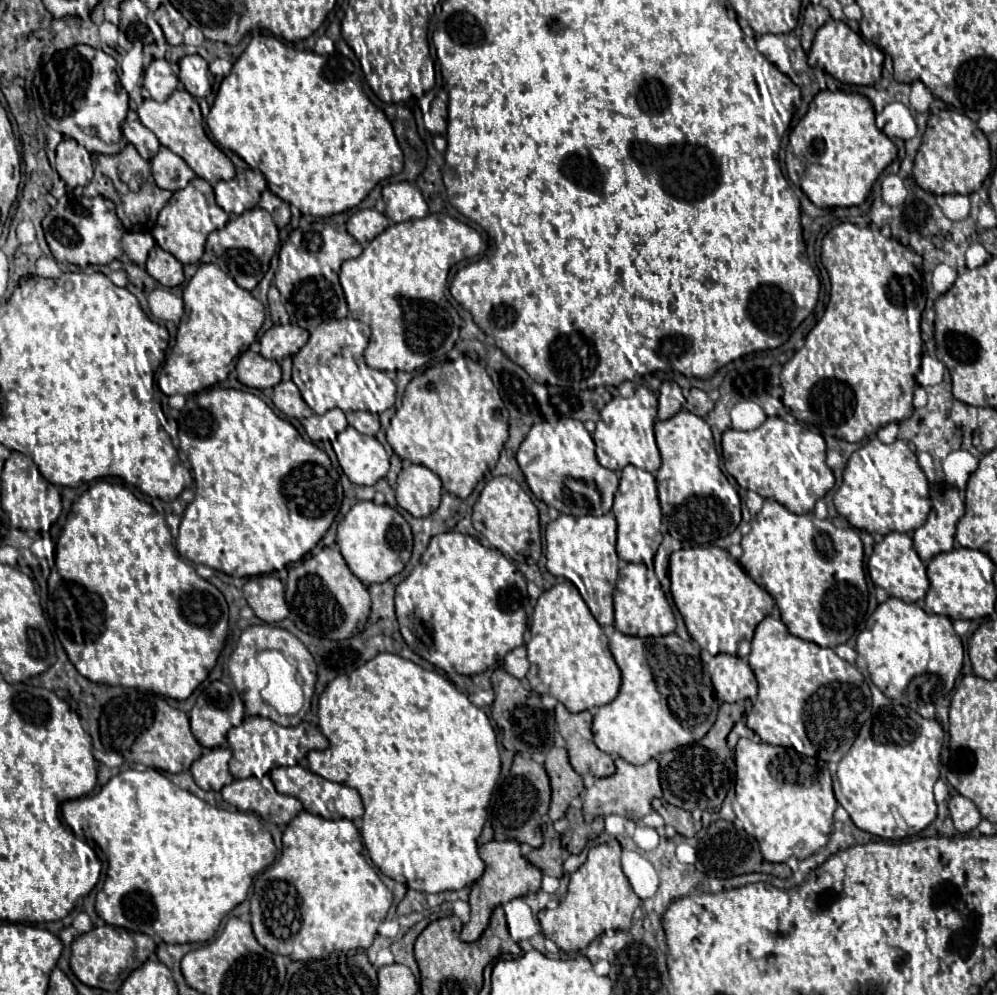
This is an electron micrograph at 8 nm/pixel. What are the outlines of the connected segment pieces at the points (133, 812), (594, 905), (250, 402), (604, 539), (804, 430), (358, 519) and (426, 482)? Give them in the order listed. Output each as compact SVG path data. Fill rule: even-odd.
M152 769L118 773L96 795L66 801L62 817L76 837L80 837L82 825L84 837L98 843L108 857L106 881L95 903L100 917L108 925L158 935L166 943L210 941L224 915L246 899L254 877L276 859L272 835L256 813L216 809Z
M610 839L602 845L594 845L588 851L586 863L576 873L572 873L568 893L560 901L560 905L554 911L542 909L538 913L544 937L552 939L562 951L582 951L592 943L592 939L606 931L630 929L632 913L642 901L630 887L626 875L622 873L620 853L622 847L616 839Z
M215 386L190 395L180 411L178 437L192 470L196 495L182 515L176 551L192 563L208 565L232 577L280 571L312 551L340 511L340 475L332 467L326 451L304 441L286 419L278 417L251 392Z
M612 511L600 517L560 515L546 527L546 569L554 577L564 577L577 587L592 615L602 627L614 625L612 595L619 575L616 530L616 519Z
M777 416L768 417L754 431L726 429L722 435L722 457L726 471L734 477L742 489L756 491L764 499L774 499L780 505L788 507L788 511L792 513L810 513L814 509L814 503L834 487L834 475L826 465L826 443L822 435L800 423L786 423Z
M358 501L346 517L338 523L336 545L348 567L364 579L364 585L384 583L404 569L412 555L412 533L406 519L388 505L376 505L374 501Z
M408 465L398 475L396 501L412 517L428 517L438 509L442 483L436 473L424 465Z

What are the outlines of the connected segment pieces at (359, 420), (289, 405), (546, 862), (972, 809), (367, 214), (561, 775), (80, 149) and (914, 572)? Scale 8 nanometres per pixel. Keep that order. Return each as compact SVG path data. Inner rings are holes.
M352 411L352 413L346 413L346 419L362 435L376 435L378 429L380 429L379 416L368 413L368 411Z
M282 381L274 387L274 397L272 397L274 405L286 415L286 417L296 417L296 419L304 419L312 415L312 409L306 405L306 401L302 399L298 387L292 381Z
M544 823L542 825L544 831L544 845L538 849L532 849L526 859L536 865L544 875L550 877L562 877L564 869L562 869L562 847L560 847L560 835L554 831L552 823Z
M954 795L948 803L948 809L950 809L950 815L952 815L952 821L954 821L954 827L960 831L960 833L970 833L978 827L980 823L980 811L978 807L962 797L962 795Z
M360 209L356 211L346 227L348 227L348 233L354 235L354 239L364 245L364 243L370 243L374 237L378 237L386 227L390 225L388 217L376 209Z
M552 747L548 751L544 767L552 785L552 805L548 815L552 821L556 821L564 817L566 809L570 807L570 801L584 791L584 783L582 775L578 775L570 765L568 751L562 747Z
M62 139L56 147L56 171L68 187L84 187L94 175L92 154L74 139Z
M888 533L882 543L874 545L874 553L868 561L868 573L874 585L882 587L890 597L902 599L902 601L918 601L924 599L930 583L926 577L926 565L920 561L912 537L906 533Z

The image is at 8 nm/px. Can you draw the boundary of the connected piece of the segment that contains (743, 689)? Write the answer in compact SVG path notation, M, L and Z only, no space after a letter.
M718 653L707 664L712 675L716 699L722 703L736 703L740 699L754 699L758 691L756 677L748 661Z

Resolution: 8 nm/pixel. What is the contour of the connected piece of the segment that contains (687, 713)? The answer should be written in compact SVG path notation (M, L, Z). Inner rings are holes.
M616 629L614 645L610 637L610 651L622 671L622 687L618 697L608 705L598 707L598 713L594 715L592 733L600 751L620 755L632 765L644 765L646 761L656 759L666 751L700 741L710 731L718 713L718 703L712 691L680 691L684 695L682 707L680 701L678 707L666 707L646 659L644 639L624 635Z

